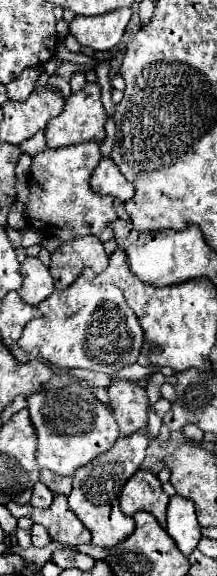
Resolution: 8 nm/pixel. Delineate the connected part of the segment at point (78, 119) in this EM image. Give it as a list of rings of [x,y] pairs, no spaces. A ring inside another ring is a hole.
[[[87,83],[81,91],[75,91],[75,93],[71,93],[67,97],[63,113],[53,117],[53,121],[49,121],[49,125],[45,127],[47,147],[67,147],[67,145],[85,143],[85,141],[91,141],[91,139],[101,143],[105,139],[105,119],[107,119],[107,113],[103,109],[99,91],[101,89],[99,89],[97,83]]]

